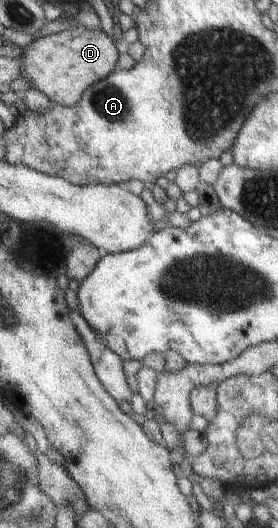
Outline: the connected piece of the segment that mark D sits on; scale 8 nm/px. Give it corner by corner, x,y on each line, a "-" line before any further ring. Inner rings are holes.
80,25
68,27
54,35
38,37
24,49
19,59
22,65
21,77
28,83
34,83
33,92
38,89
58,105
74,106
90,85
108,77
114,71
119,52
112,36
108,36
102,29
95,31

